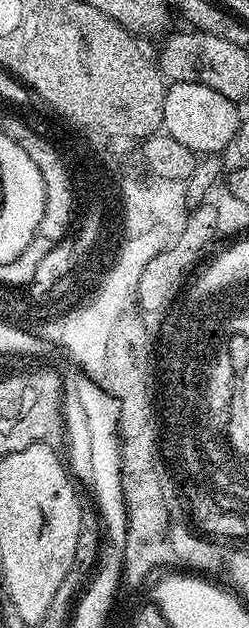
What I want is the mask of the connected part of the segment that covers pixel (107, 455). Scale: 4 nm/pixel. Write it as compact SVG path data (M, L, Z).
M75 375L72 388L80 396L80 405L84 407L84 416L88 419L89 438L92 447L92 480L89 485L94 489L94 498L98 501L98 510L114 522L110 526L110 535L105 535L104 545L110 548L112 554L122 554L126 543L126 505L122 495L122 448L118 445L118 421L120 408L101 381L90 376Z

